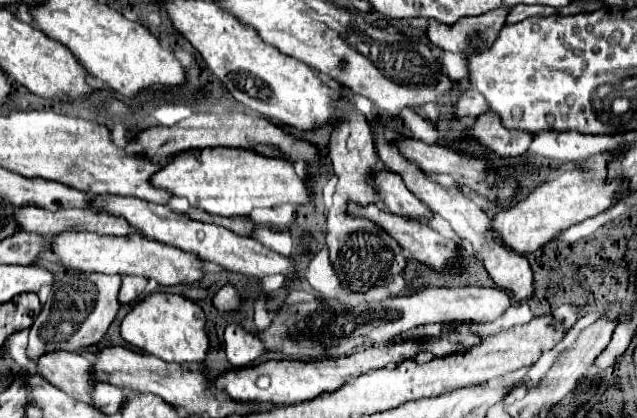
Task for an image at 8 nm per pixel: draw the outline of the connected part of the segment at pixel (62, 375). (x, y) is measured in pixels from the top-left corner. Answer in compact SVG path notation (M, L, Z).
M53 350L39 356L35 362L35 370L43 376L49 384L63 390L71 398L87 400L89 386L93 382L89 360L77 352L67 350Z

